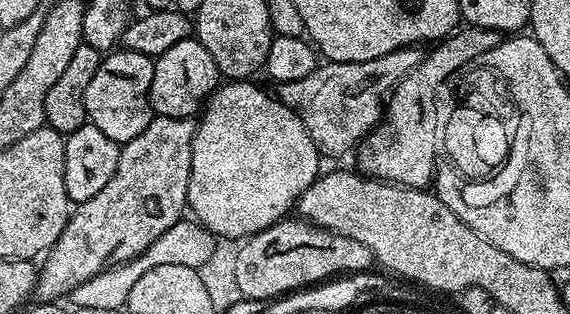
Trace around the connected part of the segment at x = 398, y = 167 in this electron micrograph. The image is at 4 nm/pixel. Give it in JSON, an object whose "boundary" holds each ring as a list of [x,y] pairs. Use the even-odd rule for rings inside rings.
{"boundary":[[[471,25],[458,28],[448,38],[440,39],[430,49],[434,50],[430,54],[426,53],[420,64],[392,91],[383,124],[378,125],[360,143],[355,154],[361,165],[360,173],[370,178],[379,178],[382,182],[396,182],[398,186],[428,187],[437,166],[435,100],[438,90],[461,67],[476,58],[484,58],[502,40],[502,31]]]}

